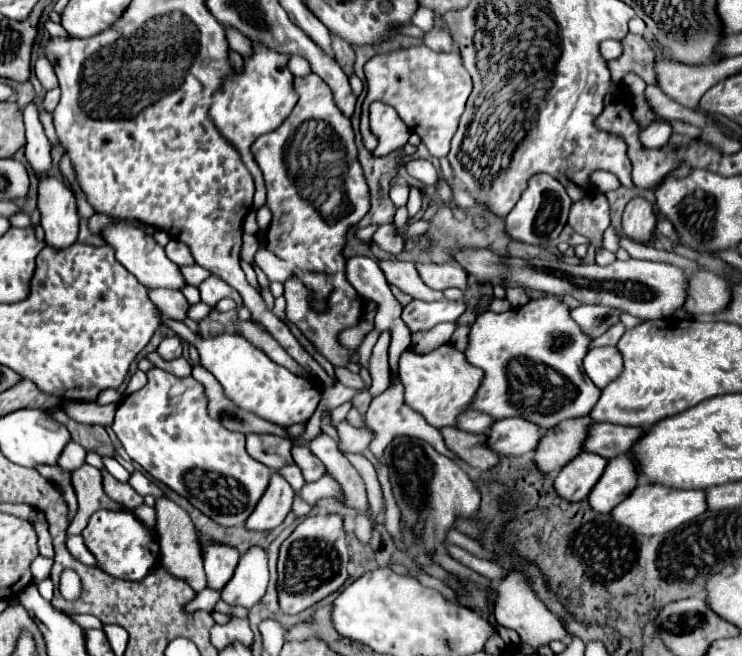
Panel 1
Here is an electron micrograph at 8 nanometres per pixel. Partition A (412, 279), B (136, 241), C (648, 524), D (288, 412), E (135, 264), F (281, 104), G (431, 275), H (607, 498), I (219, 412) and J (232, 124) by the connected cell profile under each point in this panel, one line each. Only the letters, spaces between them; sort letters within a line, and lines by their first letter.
A
B E
C
D
F J
G
H
I

